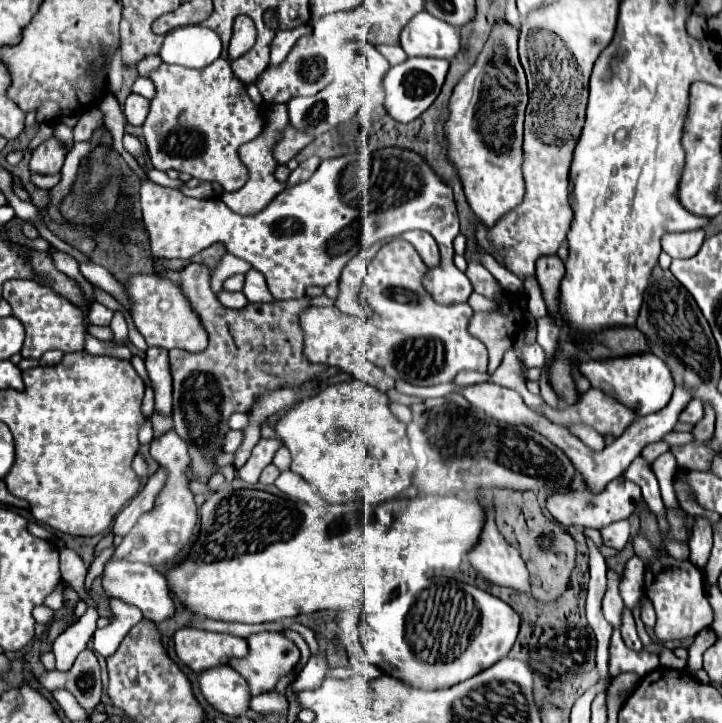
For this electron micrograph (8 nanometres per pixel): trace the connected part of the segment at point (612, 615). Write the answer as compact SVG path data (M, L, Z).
M607 571L609 575L609 585L607 585L607 593L603 597L603 615L605 619L615 627L619 629L621 627L621 613L623 613L623 599L619 595L619 575L615 571Z

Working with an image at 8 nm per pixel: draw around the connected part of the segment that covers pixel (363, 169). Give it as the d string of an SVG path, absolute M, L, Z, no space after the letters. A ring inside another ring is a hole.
M389 147L389 149L375 151L369 157L345 155L345 157L321 161L321 165L317 167L311 179L287 187L263 211L251 217L233 213L229 207L225 207L225 203L219 197L209 197L209 199L185 197L179 189L161 187L149 179L141 181L139 197L143 209L143 223L151 241L153 257L189 259L191 255L197 255L199 251L215 243L221 243L227 249L227 253L245 259L247 263L253 265L253 269L263 273L267 287L275 299L301 299L305 295L305 289L311 285L329 285L339 281L345 263L353 259L361 247L369 249L369 245L409 229L421 229L431 233L441 249L441 263L433 269L427 269L423 277L425 291L437 303L441 305L465 303L473 291L465 273L457 269L453 263L453 239L459 235L459 217L453 201L453 191L449 191L449 185L445 185L429 169L429 165L421 155L407 149Z

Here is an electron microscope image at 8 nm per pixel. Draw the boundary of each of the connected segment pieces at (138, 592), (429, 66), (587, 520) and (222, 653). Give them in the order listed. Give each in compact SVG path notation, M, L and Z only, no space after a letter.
M111 559L109 565L105 565L105 571L103 571L101 579L103 579L103 589L111 599L119 599L123 603L135 605L137 609L141 609L143 617L149 619L149 621L155 621L155 623L165 621L175 611L169 587L165 585L165 577L157 569L153 569L145 563L131 563L131 561L125 561L125 559Z
M409 57L403 63L393 65L383 77L383 89L385 89L383 105L387 113L399 123L409 123L417 119L439 95L447 69L449 69L447 59L433 59L433 57Z
M575 473L575 477L579 483L571 485L569 493L553 493L547 497L547 509L553 515L555 521L559 521L565 527L571 525L579 525L579 527L593 527L593 529L601 529L609 523L621 521L621 519L629 519L629 515L635 511L635 507L641 503L641 489L639 485L635 485L633 481L625 479L625 477L617 477L613 481L609 481L603 491L599 493L589 493L587 485L583 483L583 477L579 473Z
M189 627L175 631L173 643L177 657L195 673L225 665L231 657L245 657L247 653L247 641L243 637Z

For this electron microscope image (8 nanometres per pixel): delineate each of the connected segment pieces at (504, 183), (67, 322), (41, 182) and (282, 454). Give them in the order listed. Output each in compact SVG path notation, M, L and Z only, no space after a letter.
M497 19L483 51L479 53L473 67L459 79L449 99L449 117L445 121L447 139L447 159L455 165L459 181L463 185L465 197L473 213L487 225L493 227L505 213L509 213L525 193L525 183L521 177L521 141L523 141L523 119L527 107L527 81L521 65L509 65L505 59L497 57L495 49L517 49L517 39L507 35L517 35L519 27L509 25L505 19Z
M27 279L7 281L3 285L3 299L11 305L13 315L25 327L25 343L21 349L21 355L25 359L39 359L45 351L51 349L59 349L63 353L83 351L83 343L85 343L83 309L77 309L77 305L73 305L71 301L67 301L49 287L43 287Z
M55 173L55 175L31 175L31 181L41 189L51 189L53 185L57 185L61 181L61 173Z
M281 447L281 449L277 451L277 457L273 459L273 465L275 465L279 471L289 471L291 457L289 457L289 451L287 451L287 447Z

